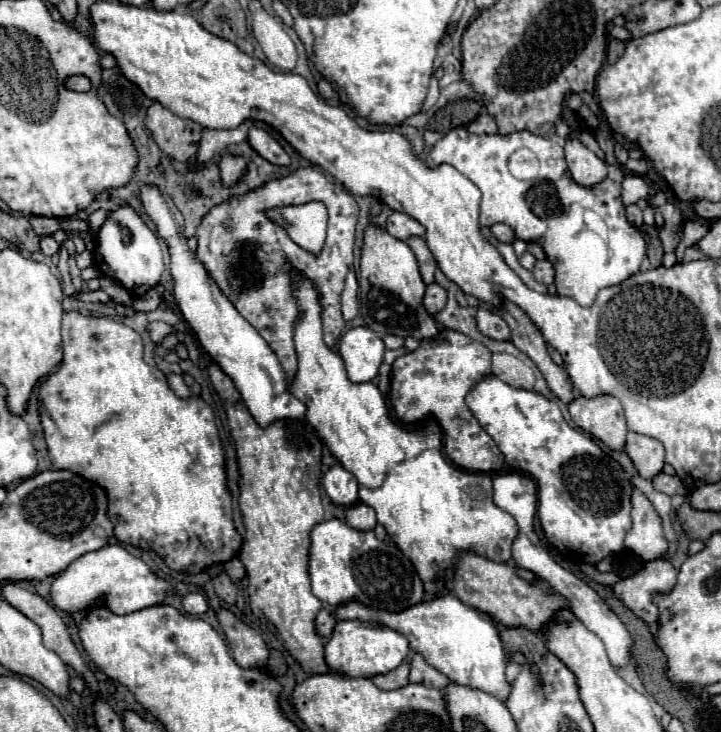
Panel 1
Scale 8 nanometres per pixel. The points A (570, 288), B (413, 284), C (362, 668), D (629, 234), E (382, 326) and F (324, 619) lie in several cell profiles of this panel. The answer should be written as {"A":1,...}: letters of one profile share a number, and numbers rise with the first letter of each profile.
{"A":1,"B":2,"C":3,"D":1,"E":2,"F":4}

